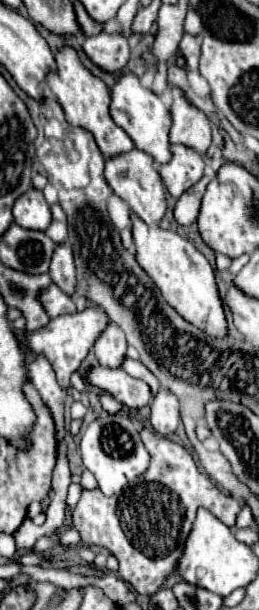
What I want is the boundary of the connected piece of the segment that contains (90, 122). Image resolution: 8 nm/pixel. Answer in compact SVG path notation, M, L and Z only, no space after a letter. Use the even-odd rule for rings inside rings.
M71 47L59 51L55 55L55 61L57 61L57 71L47 75L47 85L57 95L61 107L65 109L67 121L71 125L77 125L77 127L83 127L83 129L91 131L95 141L97 141L97 147L99 147L99 151L103 153L105 159L129 153L135 145L133 145L131 137L109 115L109 89L107 89L107 85L99 77L91 75L81 65L75 49L71 49Z

